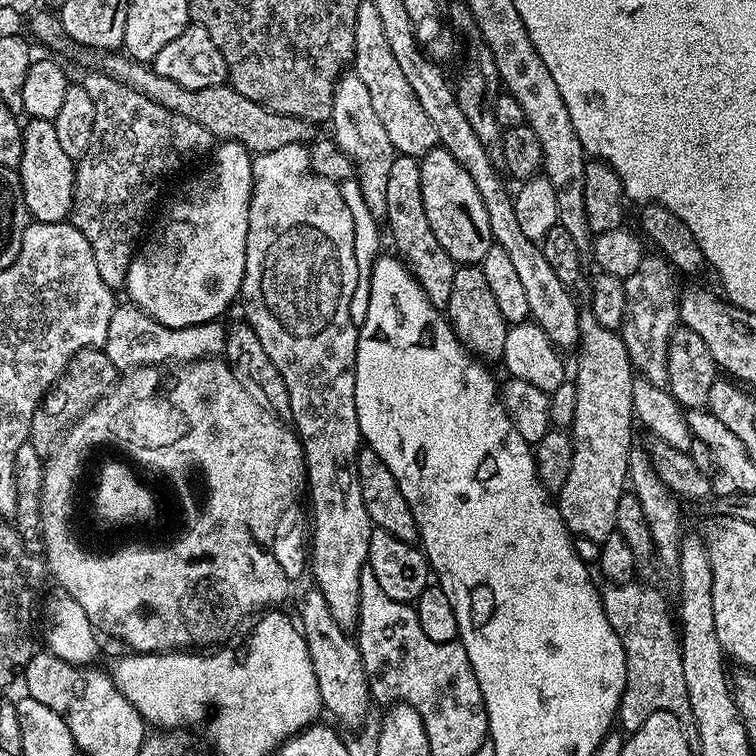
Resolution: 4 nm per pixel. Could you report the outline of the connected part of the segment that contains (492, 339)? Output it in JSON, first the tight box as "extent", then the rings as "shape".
{"extent":[446,266,510,362],"shape":[[[478,266],[457,267],[454,282],[450,282],[450,302],[446,309],[448,323],[467,351],[484,362],[499,361],[504,355],[506,334],[510,327],[498,311],[490,282]]]}

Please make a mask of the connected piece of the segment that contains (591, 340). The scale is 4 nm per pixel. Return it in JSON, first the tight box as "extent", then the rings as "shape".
{"extent":[558,310,634,542],"shape":[[[591,310],[581,311],[578,330],[580,331],[578,345],[580,357],[576,360],[576,377],[574,377],[578,390],[578,407],[574,410],[574,422],[570,429],[574,458],[570,464],[570,475],[566,478],[566,486],[562,486],[558,494],[558,507],[564,519],[564,525],[573,537],[581,536],[602,542],[610,533],[616,531],[618,498],[622,498],[626,490],[628,459],[630,450],[634,447],[634,440],[632,440],[634,369],[630,354],[624,345],[623,335],[615,328],[602,326],[602,322],[598,322],[598,318]]]}

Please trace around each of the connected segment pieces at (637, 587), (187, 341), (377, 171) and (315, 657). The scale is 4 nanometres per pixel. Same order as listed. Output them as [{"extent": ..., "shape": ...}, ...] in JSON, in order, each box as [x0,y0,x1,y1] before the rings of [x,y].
[{"extent":[600,583,692,734],"shape":[[[640,583],[608,584],[600,594],[606,618],[614,626],[614,634],[618,634],[618,642],[622,642],[626,654],[626,690],[622,694],[618,724],[628,734],[636,732],[655,712],[672,712],[682,722],[692,714],[673,613],[672,616],[668,613],[668,604],[658,589]]]},{"extent":[102,302,226,370],"shape":[[[128,302],[118,306],[110,318],[110,330],[102,351],[117,370],[164,366],[167,360],[191,362],[216,358],[223,353],[226,328],[223,323],[199,324],[189,328],[167,328],[150,318],[141,308]]]},{"extent":[330,71,398,222],"shape":[[[345,71],[337,79],[330,127],[331,139],[352,159],[352,167],[358,177],[366,210],[370,210],[370,214],[378,222],[383,221],[387,217],[386,181],[390,166],[398,153],[390,142],[390,134],[386,134],[381,120],[378,119],[378,113],[374,111],[374,101],[370,98],[370,90],[366,90],[366,82],[362,82],[362,78],[358,78],[355,71]]]},{"extent":[298,586,370,728],"shape":[[[315,586],[300,596],[300,616],[298,627],[306,638],[306,646],[310,650],[310,658],[314,662],[314,678],[318,678],[318,694],[325,713],[337,716],[348,728],[356,728],[360,724],[360,715],[370,705],[368,675],[360,657],[360,648],[355,639],[345,629],[334,622],[334,614],[330,614],[330,606],[326,606],[326,598]]]}]

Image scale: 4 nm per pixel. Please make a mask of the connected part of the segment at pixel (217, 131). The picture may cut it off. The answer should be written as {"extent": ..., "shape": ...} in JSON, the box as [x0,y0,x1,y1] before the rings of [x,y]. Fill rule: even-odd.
{"extent":[102,54,314,154],"shape":[[[108,54],[103,57],[102,70],[107,76],[113,76],[118,82],[146,94],[160,106],[166,106],[174,114],[182,114],[182,118],[190,118],[190,122],[198,122],[198,126],[206,126],[217,141],[233,140],[249,152],[259,154],[278,150],[287,144],[304,144],[314,136],[314,126],[308,120],[294,118],[286,114],[272,112],[261,104],[250,102],[246,94],[238,94],[227,83],[218,86],[206,86],[202,90],[190,90],[178,86],[178,82],[170,82],[170,78],[162,78],[147,63],[133,60],[124,54]]]}

